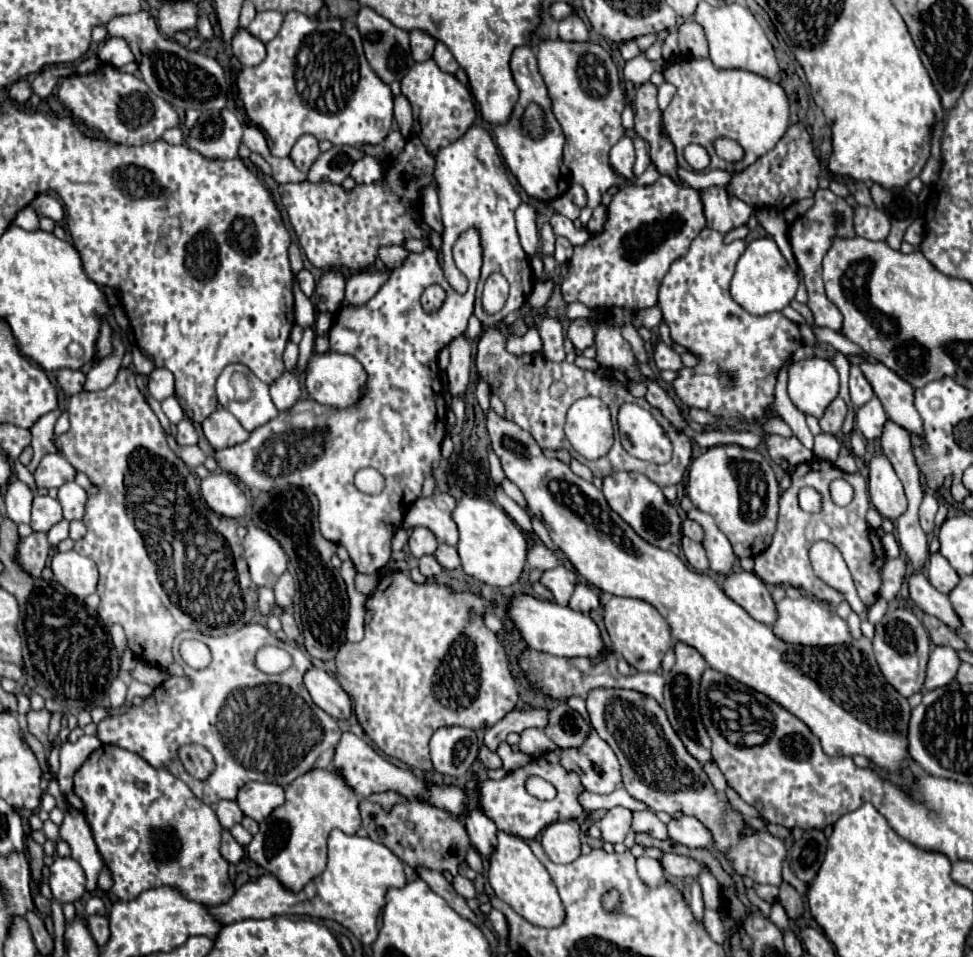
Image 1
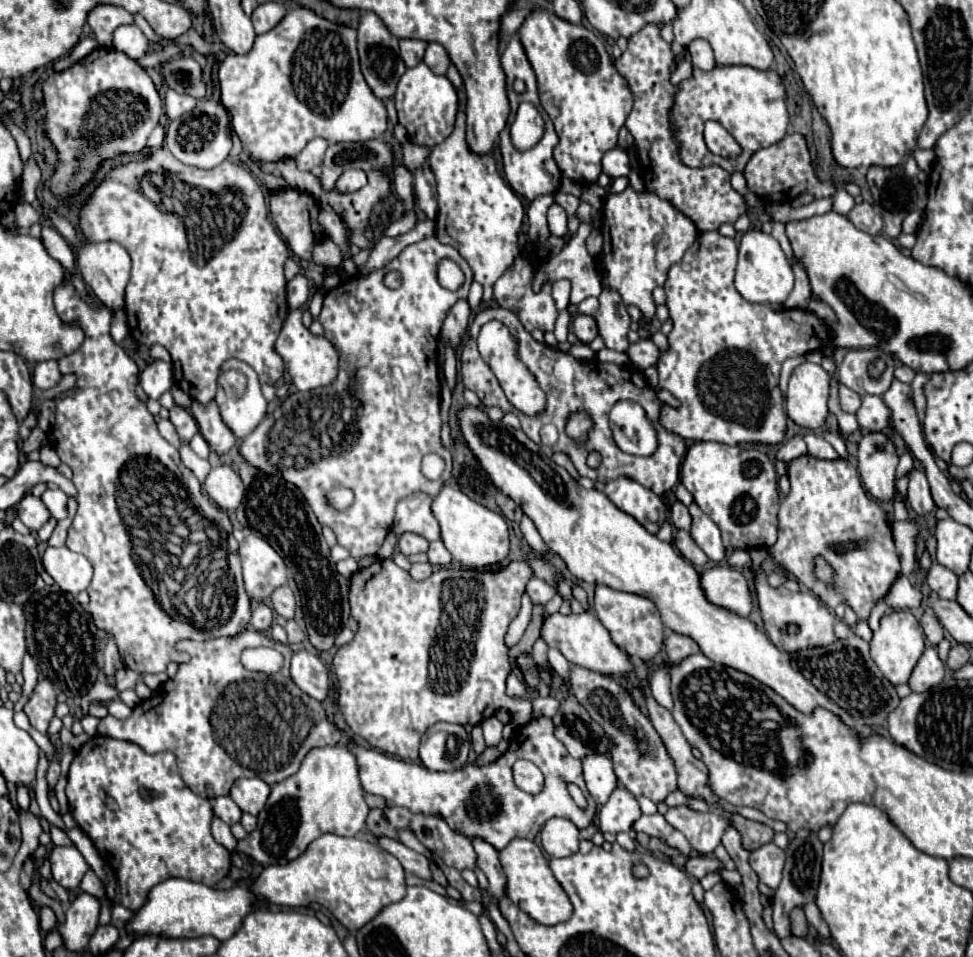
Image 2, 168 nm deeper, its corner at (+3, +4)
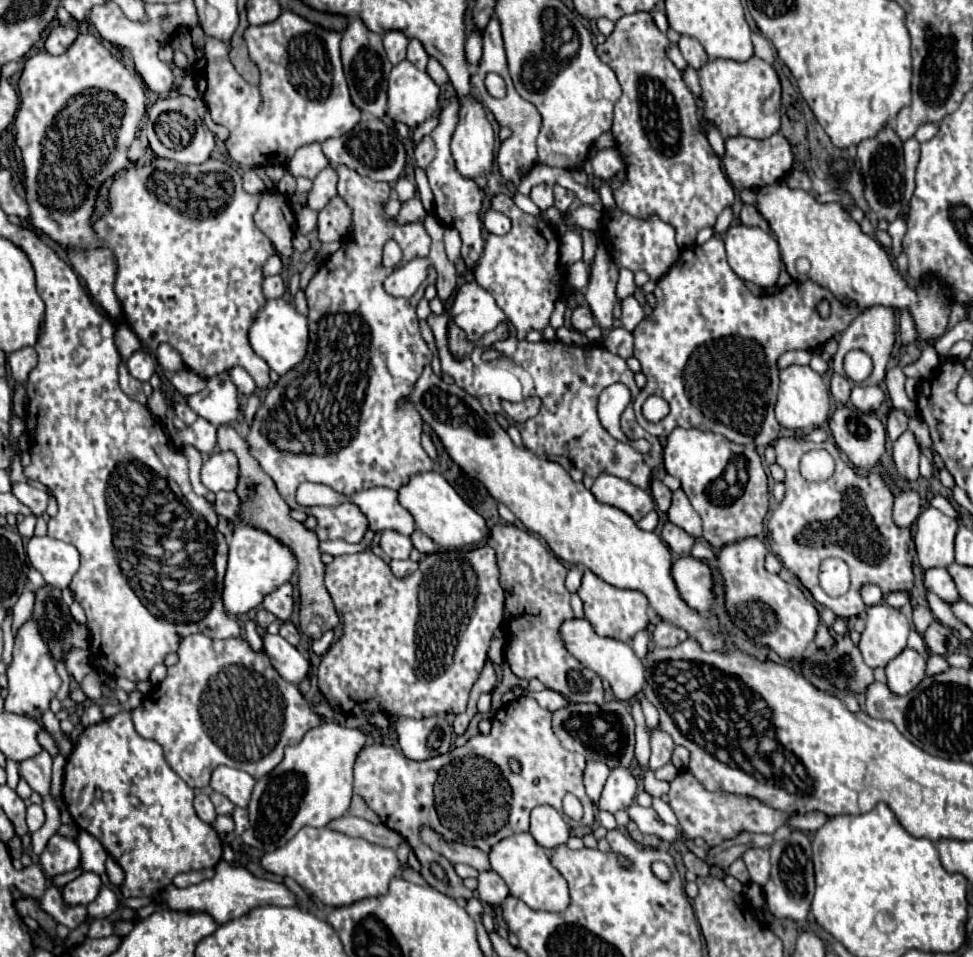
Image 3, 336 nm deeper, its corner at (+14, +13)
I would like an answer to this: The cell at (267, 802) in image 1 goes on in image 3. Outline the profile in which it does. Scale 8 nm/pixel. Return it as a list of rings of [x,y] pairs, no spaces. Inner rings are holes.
[[[220,765],[214,769],[210,779],[210,789],[216,793],[226,795],[234,805],[246,807],[254,789],[254,777],[250,777],[246,771],[232,769],[226,765]]]

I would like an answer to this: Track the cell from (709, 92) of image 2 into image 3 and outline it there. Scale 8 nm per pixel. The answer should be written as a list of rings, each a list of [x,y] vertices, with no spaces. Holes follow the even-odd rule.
[[[750,57],[744,63],[730,59],[716,59],[704,65],[700,71],[702,99],[706,101],[704,119],[714,123],[722,137],[752,137],[766,139],[780,129],[780,79],[772,65],[758,57]]]

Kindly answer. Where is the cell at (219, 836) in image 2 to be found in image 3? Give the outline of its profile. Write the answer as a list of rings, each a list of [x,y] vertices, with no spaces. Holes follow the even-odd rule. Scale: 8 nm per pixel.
[[[198,793],[196,795],[196,799],[194,799],[194,809],[196,809],[196,813],[198,813],[198,817],[202,819],[202,821],[206,821],[206,823],[214,823],[214,819],[216,819],[216,811],[214,811],[214,805],[212,805],[212,801],[210,801],[210,797],[208,797],[208,793]]]

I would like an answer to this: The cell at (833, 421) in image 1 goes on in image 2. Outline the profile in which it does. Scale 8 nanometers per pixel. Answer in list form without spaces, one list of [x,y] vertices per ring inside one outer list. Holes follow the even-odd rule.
[[[839,384],[839,402],[841,402],[841,410],[843,412],[849,412],[849,414],[855,414],[861,406],[861,398],[857,392],[849,390],[847,386]]]

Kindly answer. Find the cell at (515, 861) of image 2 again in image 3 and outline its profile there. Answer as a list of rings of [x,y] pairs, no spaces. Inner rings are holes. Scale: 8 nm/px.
[[[530,833],[510,835],[498,841],[490,851],[490,865],[504,879],[510,889],[510,895],[522,899],[528,907],[540,911],[564,911],[568,907],[570,895],[566,879],[550,863],[546,849],[542,849]]]

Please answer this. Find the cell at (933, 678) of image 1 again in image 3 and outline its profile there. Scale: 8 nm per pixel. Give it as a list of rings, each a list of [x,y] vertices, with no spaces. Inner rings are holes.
[[[904,649],[886,665],[886,685],[894,695],[906,695],[924,679],[924,669],[926,659],[914,649]]]

